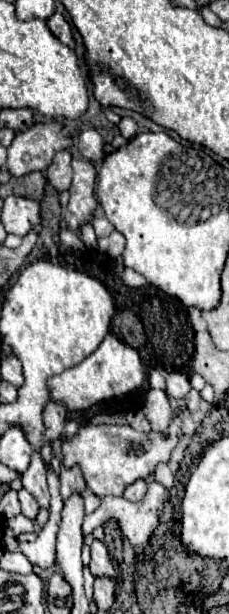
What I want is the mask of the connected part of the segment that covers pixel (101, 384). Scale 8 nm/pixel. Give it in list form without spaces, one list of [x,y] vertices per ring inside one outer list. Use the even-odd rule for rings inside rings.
[[[108,333],[92,355],[88,355],[82,363],[66,369],[64,373],[50,377],[46,385],[50,389],[52,401],[66,405],[66,409],[70,411],[86,411],[100,401],[108,401],[108,399],[132,393],[144,383],[144,379],[146,379],[144,365],[138,351],[122,343],[116,335]]]

